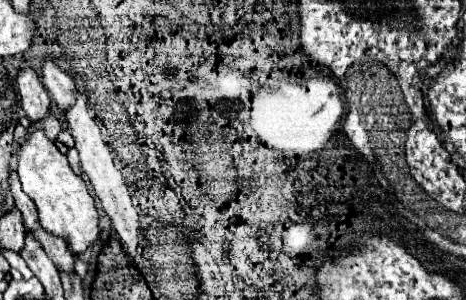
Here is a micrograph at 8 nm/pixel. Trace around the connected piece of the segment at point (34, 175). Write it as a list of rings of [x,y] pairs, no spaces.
[[[34,131],[18,147],[18,167],[16,173],[22,181],[22,191],[36,203],[40,225],[56,237],[68,239],[70,249],[80,255],[88,245],[92,245],[98,235],[98,211],[92,195],[86,189],[82,177],[78,177],[68,165],[66,155],[62,155],[56,145],[44,135],[44,131]]]

